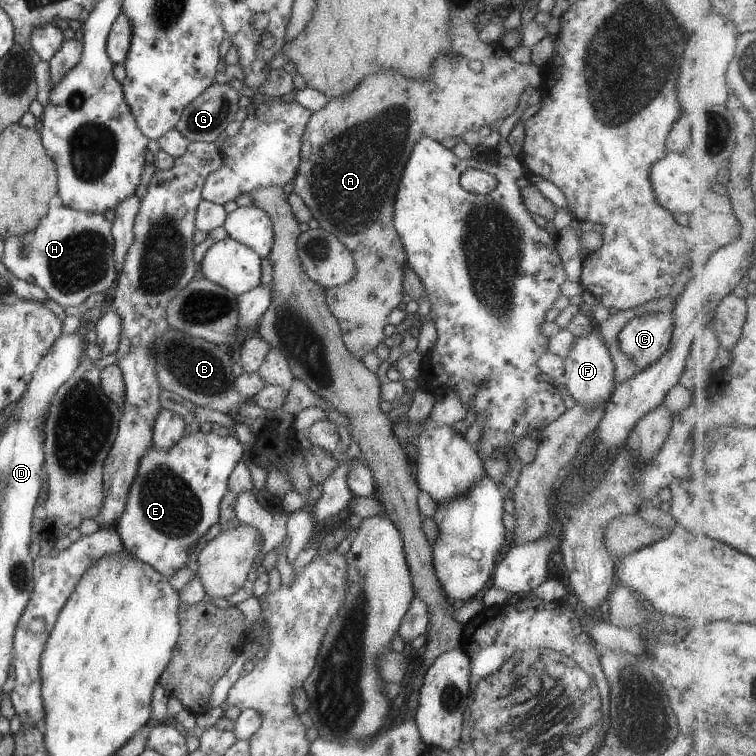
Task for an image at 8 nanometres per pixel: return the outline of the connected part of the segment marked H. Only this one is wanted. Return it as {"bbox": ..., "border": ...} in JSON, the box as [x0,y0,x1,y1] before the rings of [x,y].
{"bbox":[1,199,118,308],"border":[[[56,199],[33,232],[5,240],[1,260],[11,276],[39,286],[63,308],[77,306],[91,294],[109,291],[118,275],[113,262],[110,222],[102,214],[71,210]]]}

